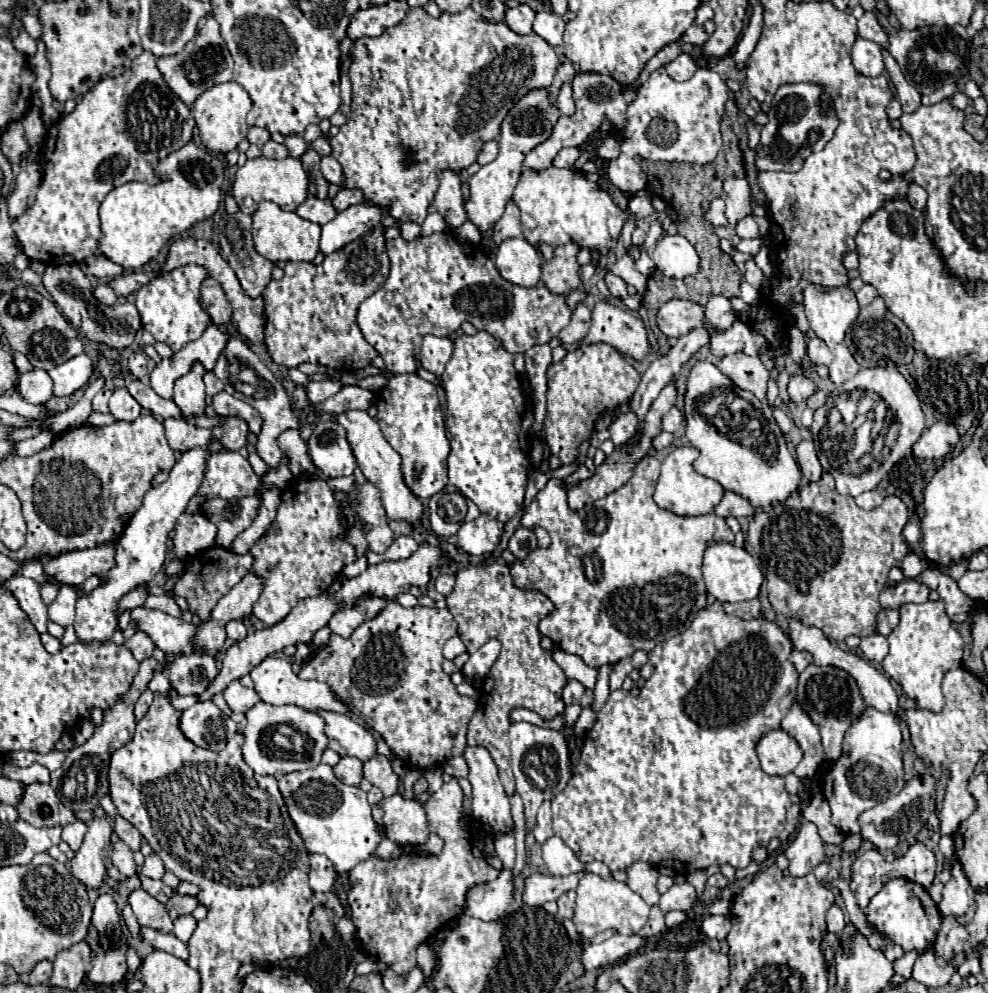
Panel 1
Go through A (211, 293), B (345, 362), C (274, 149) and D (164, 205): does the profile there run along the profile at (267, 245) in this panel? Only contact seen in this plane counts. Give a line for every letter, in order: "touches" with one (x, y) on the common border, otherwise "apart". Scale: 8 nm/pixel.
A: apart
B: touches (299, 261)
C: apart
D: apart

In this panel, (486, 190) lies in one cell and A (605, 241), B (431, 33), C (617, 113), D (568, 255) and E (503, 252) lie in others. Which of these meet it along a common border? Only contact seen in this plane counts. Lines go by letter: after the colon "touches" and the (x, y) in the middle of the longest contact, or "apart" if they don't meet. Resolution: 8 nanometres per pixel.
A: touches (517, 184)
B: touches (513, 106)
C: touches (541, 143)
D: apart
E: apart

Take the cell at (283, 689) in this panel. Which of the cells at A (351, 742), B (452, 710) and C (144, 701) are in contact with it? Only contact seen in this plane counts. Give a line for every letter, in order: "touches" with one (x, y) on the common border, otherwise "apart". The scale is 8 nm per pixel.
A: touches (331, 710)
B: touches (329, 689)
C: apart

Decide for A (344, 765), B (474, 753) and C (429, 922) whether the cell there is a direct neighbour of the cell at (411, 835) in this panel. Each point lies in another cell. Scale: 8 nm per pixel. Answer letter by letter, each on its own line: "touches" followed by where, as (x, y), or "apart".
A: apart
B: apart
C: touches (426, 818)

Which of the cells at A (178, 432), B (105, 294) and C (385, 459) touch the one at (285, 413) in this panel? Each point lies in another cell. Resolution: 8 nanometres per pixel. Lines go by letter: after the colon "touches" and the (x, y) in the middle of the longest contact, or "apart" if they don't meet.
A: apart
B: apart
C: apart

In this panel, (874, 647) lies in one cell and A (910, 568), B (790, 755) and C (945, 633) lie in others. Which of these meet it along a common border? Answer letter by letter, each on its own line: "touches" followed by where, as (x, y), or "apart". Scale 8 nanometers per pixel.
A: apart
B: apart
C: touches (887, 652)

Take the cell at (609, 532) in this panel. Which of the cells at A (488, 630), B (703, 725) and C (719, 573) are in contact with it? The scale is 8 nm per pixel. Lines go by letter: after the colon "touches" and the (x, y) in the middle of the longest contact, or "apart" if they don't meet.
A: touches (535, 591)
B: touches (679, 632)
C: touches (702, 561)

